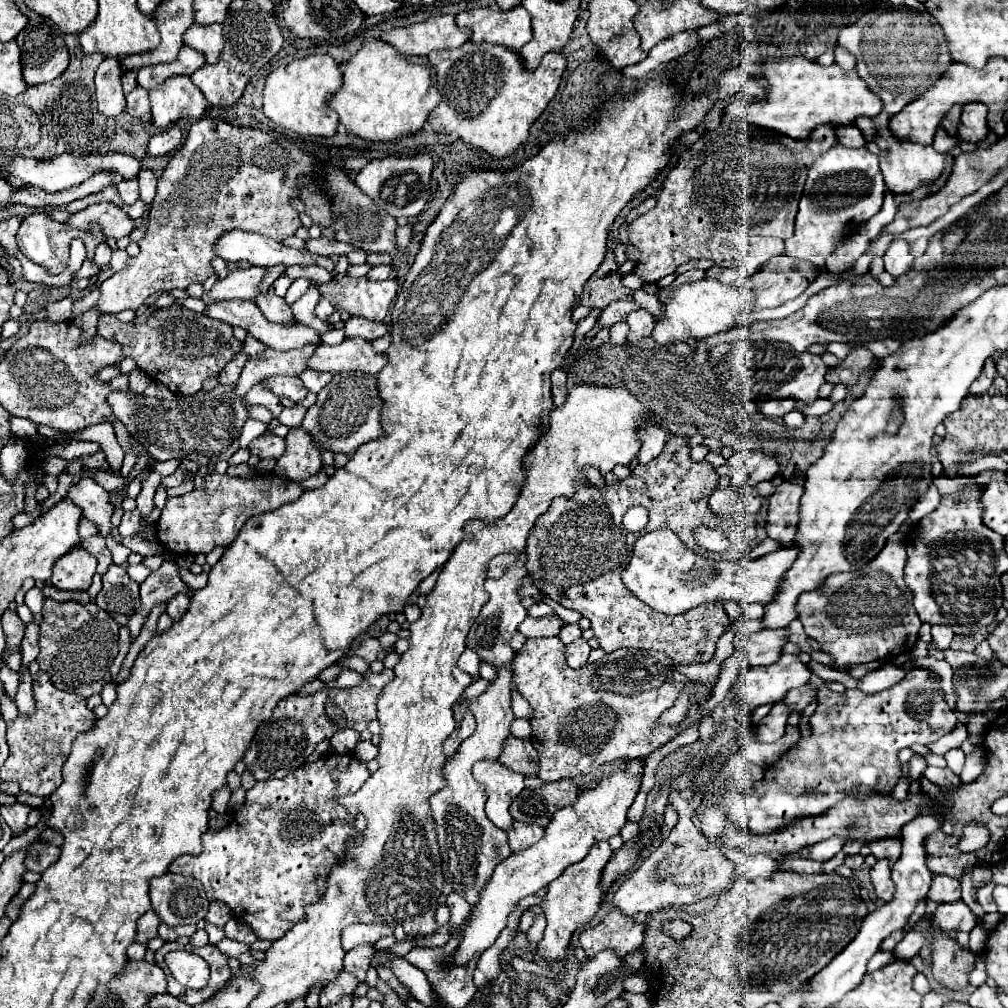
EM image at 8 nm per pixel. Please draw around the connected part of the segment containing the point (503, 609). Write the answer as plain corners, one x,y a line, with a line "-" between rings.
522,551
522,553
518,553
518,559
510,567
506,567
506,573
500,579
484,581
484,589
488,593
488,603
482,607
482,611
476,617
476,621
468,633
468,639
466,639
466,645
472,647
482,661
488,661
492,665
506,665
514,659
514,651
510,649
508,641
514,635
514,631
518,629
518,625
526,619
526,609
522,607
522,599
518,595
520,587
524,585
526,575
528,575
526,553

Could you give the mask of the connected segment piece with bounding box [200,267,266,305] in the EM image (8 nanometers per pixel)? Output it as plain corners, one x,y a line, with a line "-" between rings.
250,267
250,269
234,269
224,279
218,279
212,291
202,293
204,305
210,301
230,301
230,299
256,299
258,285
266,275
264,267

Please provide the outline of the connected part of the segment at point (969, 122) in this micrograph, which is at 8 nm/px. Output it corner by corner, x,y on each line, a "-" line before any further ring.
970,103
964,105
962,115
960,115
960,125
956,127
956,139
958,141
968,141
968,143
980,143
988,135
988,125
986,125
986,105
982,103

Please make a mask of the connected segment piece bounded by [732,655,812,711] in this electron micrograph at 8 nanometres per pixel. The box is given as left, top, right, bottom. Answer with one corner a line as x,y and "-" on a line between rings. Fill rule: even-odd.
782,655
774,665
740,671
732,685
732,695
738,703
754,711
760,705
782,701
790,689
806,685
810,675
810,669
796,655

